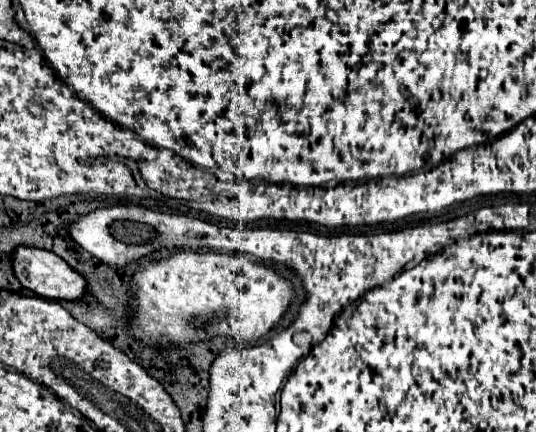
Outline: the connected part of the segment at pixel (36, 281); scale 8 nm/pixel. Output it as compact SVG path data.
M18 247L16 249L14 275L18 277L22 287L26 287L26 289L30 289L46 299L72 301L72 299L84 297L88 291L88 281L76 269L72 269L62 257L58 257L50 251L44 251L44 249L36 249L36 247Z

